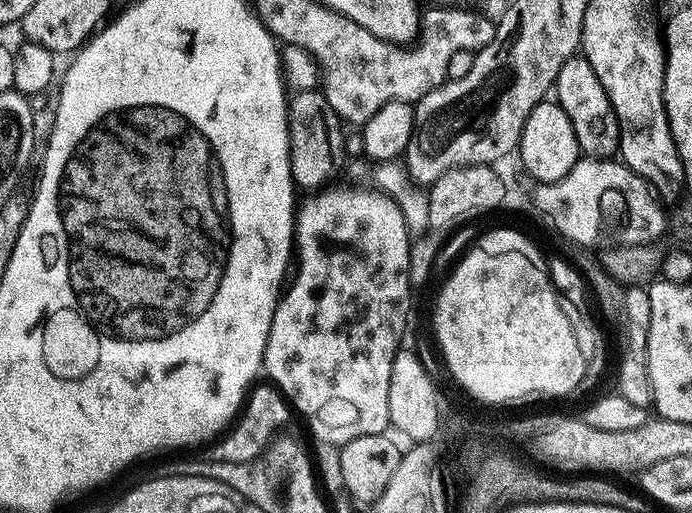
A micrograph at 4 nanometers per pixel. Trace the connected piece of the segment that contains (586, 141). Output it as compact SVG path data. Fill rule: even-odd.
M583 54L569 57L561 69L554 85L554 100L570 118L574 134L578 138L581 153L588 158L612 158L620 147L620 121L616 119L608 92L594 74L594 66Z

